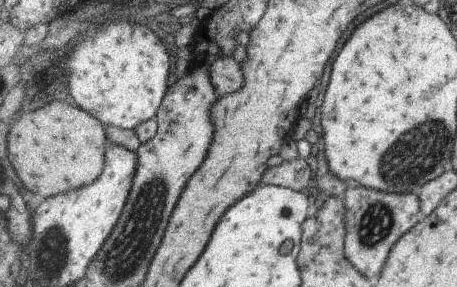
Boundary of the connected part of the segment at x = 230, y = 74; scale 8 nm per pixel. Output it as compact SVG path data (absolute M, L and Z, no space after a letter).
M220 56L210 68L210 76L220 97L232 94L244 86L242 65L230 56Z

